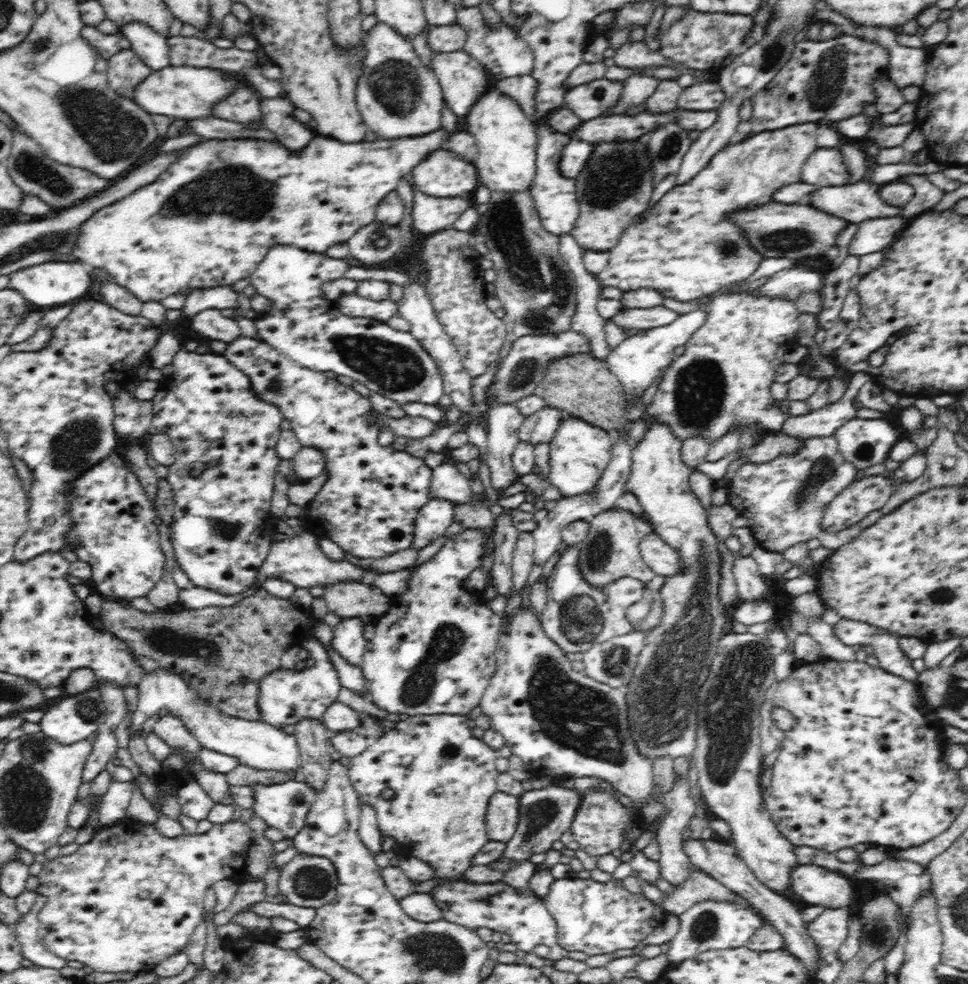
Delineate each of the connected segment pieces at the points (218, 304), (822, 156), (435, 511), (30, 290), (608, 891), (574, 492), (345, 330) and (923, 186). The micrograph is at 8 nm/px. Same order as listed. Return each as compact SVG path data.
M212 287L209 289L196 289L186 295L186 302L181 314L192 318L198 312L206 309L236 308L238 306L238 292L232 287Z
M817 148L806 159L801 172L800 182L818 187L842 186L848 180L839 148Z
M430 499L415 518L411 548L420 551L440 538L453 522L456 505L457 503L442 499Z
M52 261L32 265L10 274L10 288L16 289L27 301L36 304L36 306L48 306L48 308L60 307L60 304L68 305L72 302L78 302L91 295L91 278L89 274L89 267L78 262L68 261Z
M574 875L556 879L544 902L557 923L558 945L570 952L586 952L589 957L642 945L667 915L660 905L654 904L643 894L630 894L622 881L614 876L605 883Z
M571 416L569 420L560 424L549 446L550 475L547 481L560 491L562 497L570 497L588 494L596 488L604 469L610 463L614 439L606 430Z
M287 244L272 246L249 276L256 293L272 301L272 306L254 319L260 340L302 367L348 376L399 404L437 405L445 393L441 374L412 333L392 329L382 321L346 316L324 295L324 284L344 278L348 268L346 258L331 258Z
M906 176L902 181L914 187L914 196L912 200L901 207L901 216L910 220L916 215L922 214L935 204L940 202L940 199L945 195L945 192L936 188L932 182L928 182L924 176Z

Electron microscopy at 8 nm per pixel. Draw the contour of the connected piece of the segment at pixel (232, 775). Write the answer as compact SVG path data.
M241 764L224 775L226 775L226 780L230 786L251 787L255 784L280 784L290 781L294 779L295 773L269 771L268 769L257 769Z

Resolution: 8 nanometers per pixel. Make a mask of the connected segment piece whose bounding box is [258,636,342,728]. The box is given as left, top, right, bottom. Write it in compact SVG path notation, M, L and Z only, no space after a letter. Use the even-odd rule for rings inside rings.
M312 636L302 641L301 646L304 654L308 653L315 659L314 666L299 671L280 667L274 672L268 672L268 676L259 682L260 718L278 728L287 724L295 725L300 719L320 720L328 706L336 701L342 688L337 670L323 644Z

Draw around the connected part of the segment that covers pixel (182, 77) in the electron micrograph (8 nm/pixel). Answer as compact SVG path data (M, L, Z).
M172 63L158 72L153 71L152 76L142 80L136 86L132 98L140 108L144 108L150 114L164 114L172 118L192 120L192 118L209 117L212 114L212 106L227 97L236 86L238 80L232 79L227 72L210 68L175 66Z

